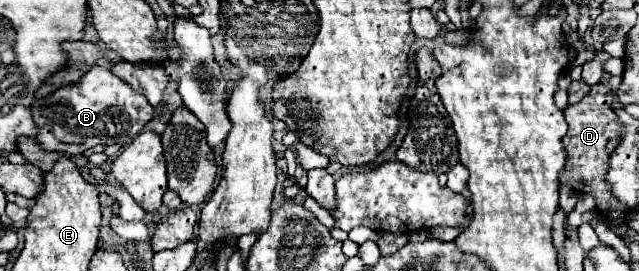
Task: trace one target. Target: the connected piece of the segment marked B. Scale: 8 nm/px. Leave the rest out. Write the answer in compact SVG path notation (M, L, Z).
M94 66L76 86L60 88L48 98L36 100L32 116L40 130L36 140L42 148L74 156L94 146L124 146L132 142L132 138L154 118L154 108L142 94L136 94L124 80L114 76L112 70Z

